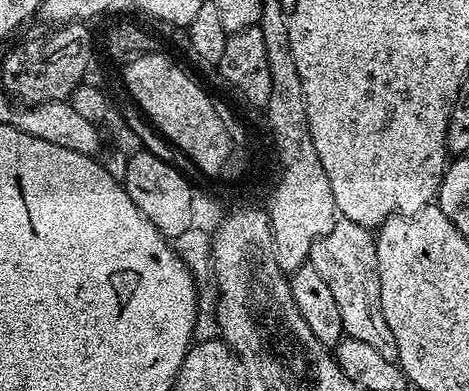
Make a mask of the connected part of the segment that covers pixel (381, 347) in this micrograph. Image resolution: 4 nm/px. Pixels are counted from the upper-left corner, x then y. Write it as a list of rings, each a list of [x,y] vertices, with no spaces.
[[[337,221],[334,229],[314,244],[310,264],[318,268],[318,276],[326,280],[326,285],[334,295],[334,301],[342,312],[345,335],[368,344],[387,362],[396,362],[394,338],[380,307],[380,277],[373,235],[351,222]]]

